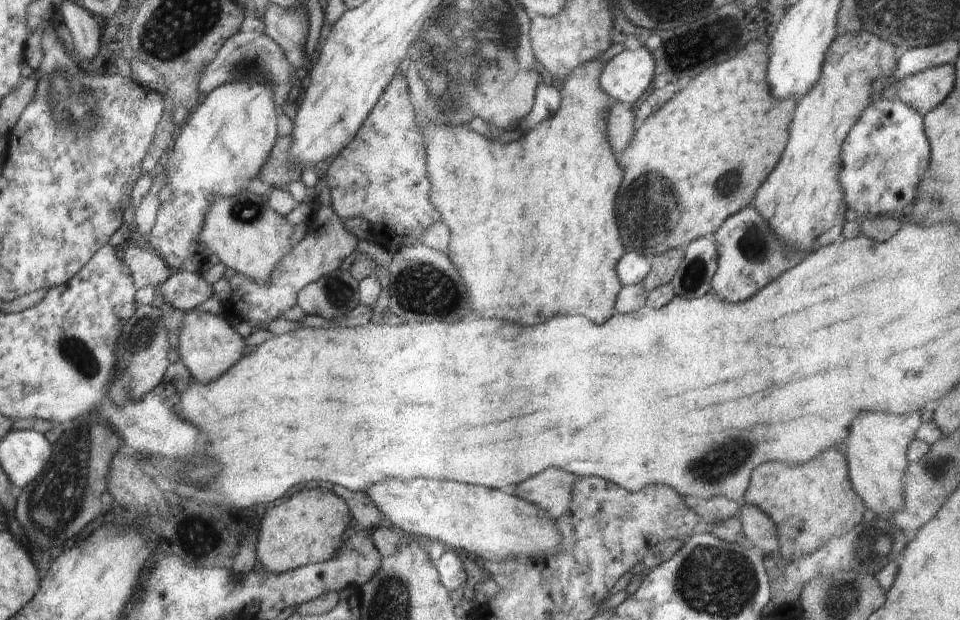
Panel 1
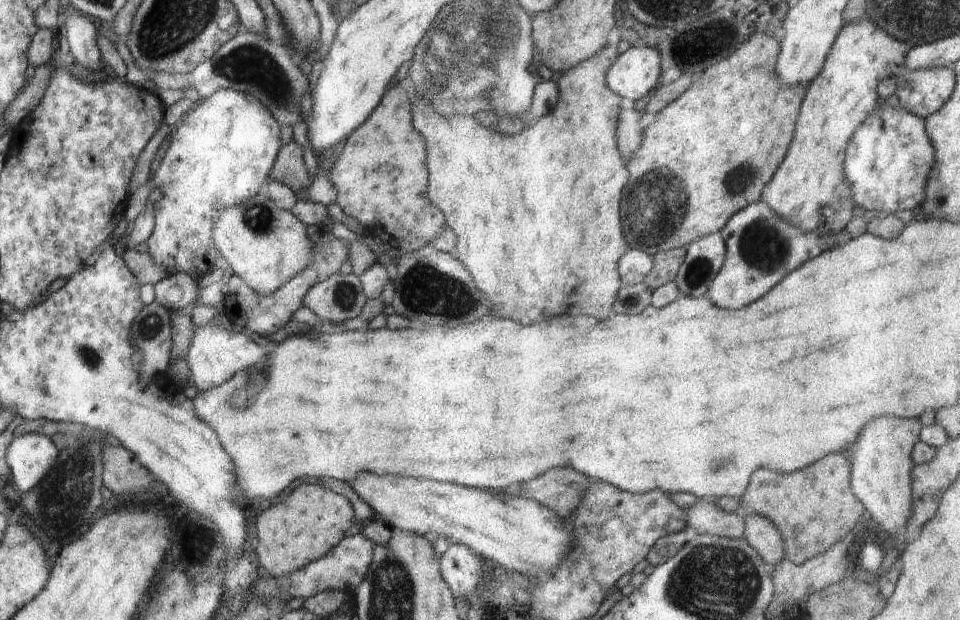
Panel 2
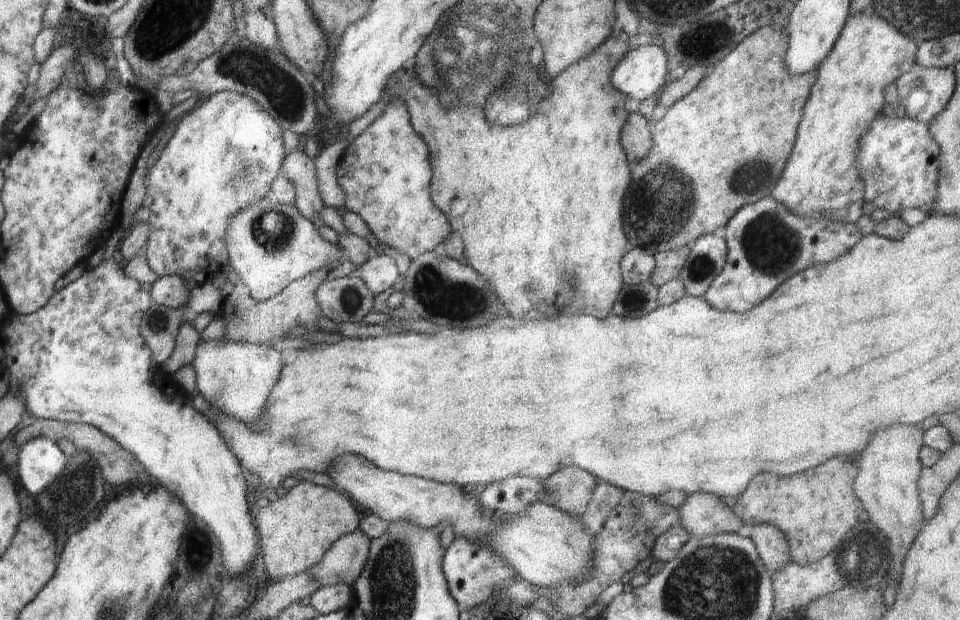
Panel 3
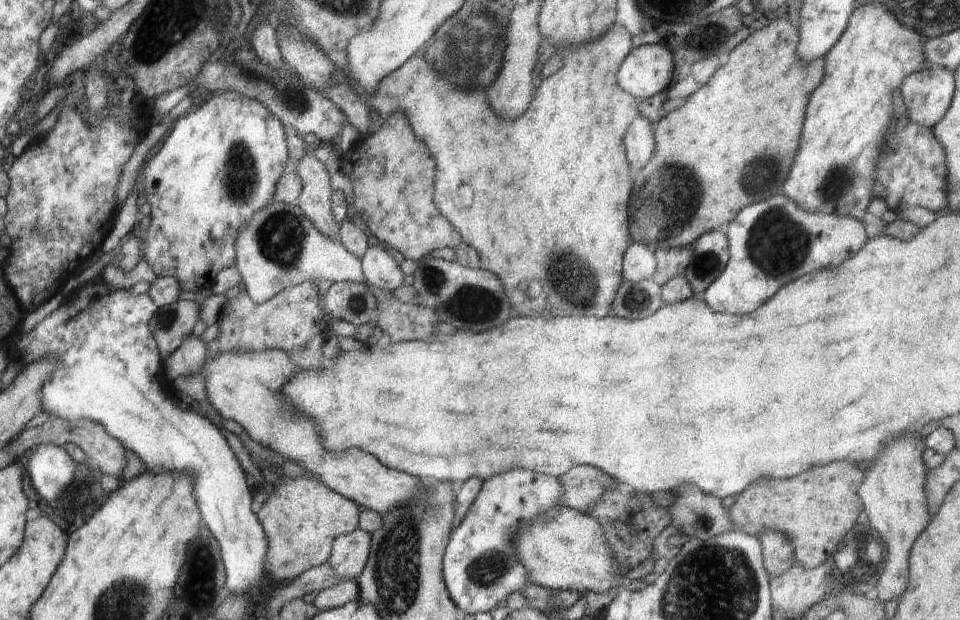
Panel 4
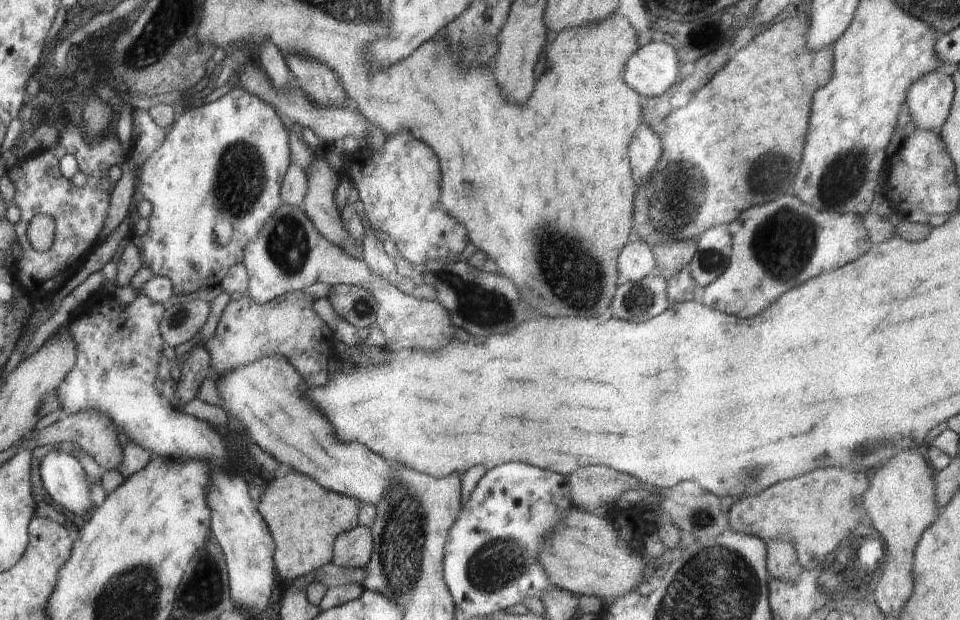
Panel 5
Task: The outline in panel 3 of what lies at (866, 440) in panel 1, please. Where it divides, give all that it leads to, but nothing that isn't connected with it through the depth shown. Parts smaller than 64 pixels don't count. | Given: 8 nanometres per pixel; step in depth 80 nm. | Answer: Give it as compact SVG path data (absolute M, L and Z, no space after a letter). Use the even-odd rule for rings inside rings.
M894 424L884 432L882 430L876 432L876 436L870 440L866 452L860 458L858 476L854 480L854 492L864 502L872 524L886 534L890 544L888 552L892 556L890 572L884 578L880 590L882 594L890 584L900 582L902 560L905 559L916 534L920 532L919 529L926 523L919 496L920 476L923 469L919 461L919 452L923 446L923 430L920 426Z

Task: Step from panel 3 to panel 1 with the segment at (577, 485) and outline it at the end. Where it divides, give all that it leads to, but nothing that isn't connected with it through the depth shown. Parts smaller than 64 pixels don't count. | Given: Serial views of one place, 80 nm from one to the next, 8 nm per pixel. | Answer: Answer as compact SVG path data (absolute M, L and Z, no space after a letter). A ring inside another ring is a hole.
M548 468L522 482L515 494L543 510L550 518L557 519L569 509L575 480L576 476L570 472Z

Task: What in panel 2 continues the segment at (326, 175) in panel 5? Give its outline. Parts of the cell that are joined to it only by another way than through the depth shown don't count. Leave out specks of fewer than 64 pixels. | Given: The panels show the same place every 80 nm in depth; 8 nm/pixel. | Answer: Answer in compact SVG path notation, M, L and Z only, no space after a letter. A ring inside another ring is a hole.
M295 140L282 145L269 172L272 181L287 184L296 194L304 194L311 185L310 174L302 158L304 150L305 147L296 144Z

